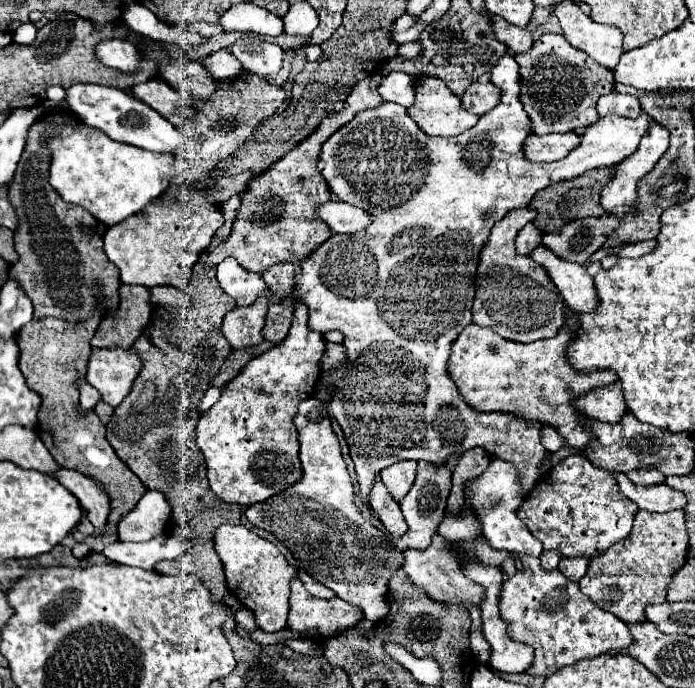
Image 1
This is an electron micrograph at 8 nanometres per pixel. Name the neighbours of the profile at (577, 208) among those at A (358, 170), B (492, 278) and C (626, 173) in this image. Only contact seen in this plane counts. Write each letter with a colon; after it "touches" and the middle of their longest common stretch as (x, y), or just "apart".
A: touches (570, 178)
B: touches (536, 212)
C: touches (603, 187)

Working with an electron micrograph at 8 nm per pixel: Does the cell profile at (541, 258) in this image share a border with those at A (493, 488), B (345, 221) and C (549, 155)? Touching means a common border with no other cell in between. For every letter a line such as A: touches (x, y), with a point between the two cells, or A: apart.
A: apart
B: apart
C: apart

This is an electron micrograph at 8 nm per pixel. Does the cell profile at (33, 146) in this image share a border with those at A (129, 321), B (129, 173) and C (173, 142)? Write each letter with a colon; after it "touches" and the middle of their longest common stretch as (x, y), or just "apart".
A: touches (118, 295)
B: touches (57, 191)
C: touches (69, 108)

